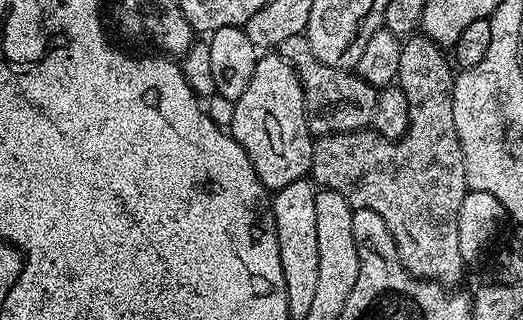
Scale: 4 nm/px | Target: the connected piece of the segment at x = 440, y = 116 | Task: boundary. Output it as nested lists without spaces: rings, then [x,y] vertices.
[[[415,33],[409,36],[400,49],[398,74],[404,97],[408,97],[410,124],[406,132],[398,139],[386,139],[373,129],[315,138],[310,166],[310,175],[319,188],[340,193],[340,197],[344,197],[344,201],[348,201],[348,205],[354,209],[367,207],[372,209],[372,213],[380,213],[380,217],[384,217],[384,225],[388,225],[388,233],[392,233],[396,241],[400,261],[417,279],[432,279],[443,285],[461,284],[458,282],[464,270],[456,221],[468,188],[464,149],[456,133],[456,117],[452,117],[455,78],[455,68],[443,48],[427,35]]]

